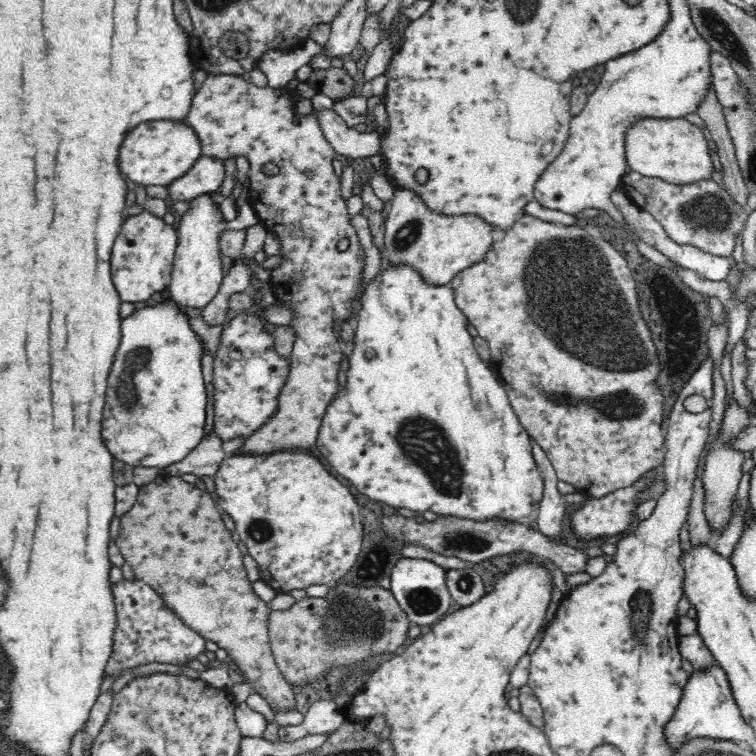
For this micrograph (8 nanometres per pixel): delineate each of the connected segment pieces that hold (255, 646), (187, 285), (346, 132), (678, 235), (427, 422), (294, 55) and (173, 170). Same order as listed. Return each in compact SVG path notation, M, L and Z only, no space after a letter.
M160 474L150 484L139 487L134 506L119 518L121 527L115 542L125 562L133 567L135 576L157 591L165 605L186 626L225 650L228 660L246 677L252 692L261 694L274 714L278 711L296 711L293 687L283 677L271 651L268 630L271 607L252 589L235 533L226 528L214 502L208 492L180 477Z
M210 192L202 193L191 199L189 209L180 220L178 228L179 241L175 248L175 257L170 285L170 300L178 306L190 307L193 309L204 309L219 292L224 278L222 262L220 262L220 248L218 238L224 230L240 230L255 225L258 218L254 218L254 210L246 206L246 201L239 205L236 218L229 222L222 222L220 209L212 203Z
M333 108L316 112L322 133L335 152L352 158L368 158L378 155L382 135L376 130L370 133L357 132Z
M630 171L621 180L621 188L636 206L652 214L670 240L689 244L700 250L730 258L736 248L736 237L747 223L750 211L732 200L725 186L714 180L672 184L661 178Z
M398 265L398 268L390 268L386 270L382 276L377 276L376 279L372 279L370 285L365 291L365 296L363 297L362 309L358 316L358 322L354 326L354 349L352 354L348 355L348 366L350 370L346 371L346 386L339 386L338 388L338 402L334 402L334 406L328 406L326 410L326 418L322 419L321 426L317 436L317 442L315 444L316 450L322 454L324 458L330 464L332 470L347 478L350 481L350 484L353 484L357 490L360 490L362 494L366 494L368 498L372 500L378 500L378 502L384 502L388 506L394 506L394 508L410 508L410 510L416 510L416 512L424 512L426 510L431 510L436 512L440 517L458 517L462 519L474 519L474 521L499 521L500 519L508 519L514 523L520 522L522 518L528 518L536 508L539 508L540 501L543 497L543 476L541 475L540 469L537 467L533 450L532 450L532 438L526 432L526 429L520 424L513 407L510 404L510 399L508 394L506 394L505 388L502 388L501 383L498 382L498 379L494 376L493 370L490 368L488 362L482 360L480 355L476 353L473 342L473 332L468 332L468 319L466 316L457 308L455 303L455 298L452 296L453 288L450 288L449 285L446 286L429 286L425 284L420 277L418 271L414 271L412 267L408 265Z
M308 38L287 52L266 52L259 58L256 67L267 77L266 86L281 89L295 77L298 68L308 64L318 52L320 45Z
M185 120L146 121L135 126L119 148L119 170L125 178L146 186L169 186L174 179L182 178L186 171L202 156L201 142Z

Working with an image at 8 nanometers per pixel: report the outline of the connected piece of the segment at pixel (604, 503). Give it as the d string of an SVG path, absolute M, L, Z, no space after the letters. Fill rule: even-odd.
M652 468L646 472L646 476L630 485L630 488L622 487L604 495L602 498L590 498L586 506L578 508L572 514L572 528L580 540L594 540L598 536L616 536L620 532L628 532L626 528L632 522L634 516L634 498L640 492L640 488L646 488L657 473L658 468Z

